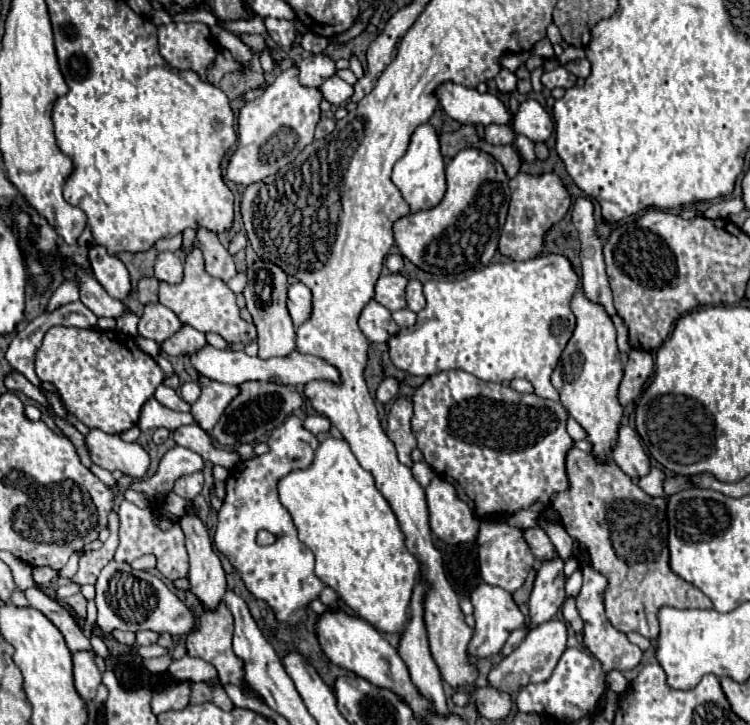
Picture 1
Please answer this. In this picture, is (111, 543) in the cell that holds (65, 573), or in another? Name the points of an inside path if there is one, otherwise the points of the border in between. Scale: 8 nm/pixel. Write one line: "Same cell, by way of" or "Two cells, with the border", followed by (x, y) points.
Two cells, with the border (71, 582), (72, 578), (75, 576), (75, 573), (77, 573), (78, 571), (78, 562), (80, 556), (82, 556), (83, 553)

